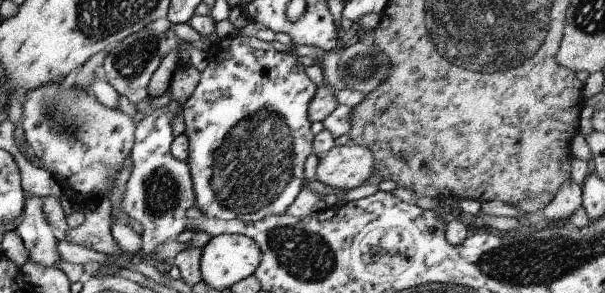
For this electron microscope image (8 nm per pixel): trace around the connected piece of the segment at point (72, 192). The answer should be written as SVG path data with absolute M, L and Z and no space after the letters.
M59 84L41 86L25 92L21 97L22 130L31 151L42 161L43 168L58 181L62 193L71 201L84 204L94 200L97 194L109 194L114 176L121 169L123 159L129 156L134 142L134 127L129 116L118 109L100 105L92 93L85 88L76 90L72 86L65 90Z

